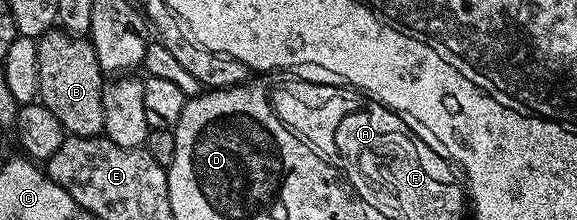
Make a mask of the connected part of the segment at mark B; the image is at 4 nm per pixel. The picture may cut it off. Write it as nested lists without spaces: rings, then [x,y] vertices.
[[[51,28],[37,38],[38,89],[37,96],[63,127],[67,134],[92,137],[103,132],[102,91],[104,74],[98,68],[94,47],[89,40],[73,36],[61,28]]]

